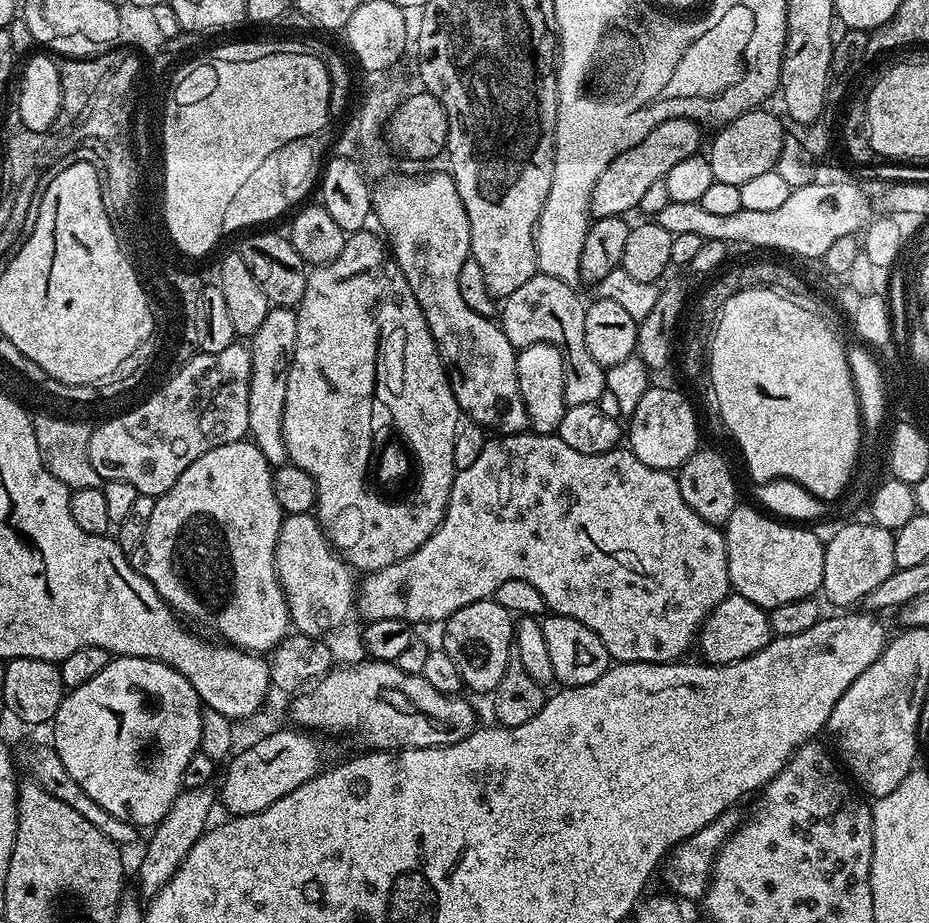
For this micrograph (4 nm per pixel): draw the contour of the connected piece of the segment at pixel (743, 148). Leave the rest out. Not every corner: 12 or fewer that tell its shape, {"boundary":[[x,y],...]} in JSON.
{"boundary":[[763,107],[717,131],[706,155],[718,182],[775,169],[786,135]]}

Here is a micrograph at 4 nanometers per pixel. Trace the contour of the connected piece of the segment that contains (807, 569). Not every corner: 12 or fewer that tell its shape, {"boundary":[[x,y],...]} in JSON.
{"boundary":[[741,503],[728,583],[765,610],[824,587],[825,541]]}

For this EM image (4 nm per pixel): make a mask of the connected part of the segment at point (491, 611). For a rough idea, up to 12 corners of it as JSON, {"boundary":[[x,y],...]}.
{"boundary":[[494,598],[443,621],[463,687],[495,693],[514,617]]}

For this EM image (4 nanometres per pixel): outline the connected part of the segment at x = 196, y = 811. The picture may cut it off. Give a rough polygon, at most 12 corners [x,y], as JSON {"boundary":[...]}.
{"boundary":[[215,783],[181,789],[138,866],[145,899],[160,892],[204,835]]}

